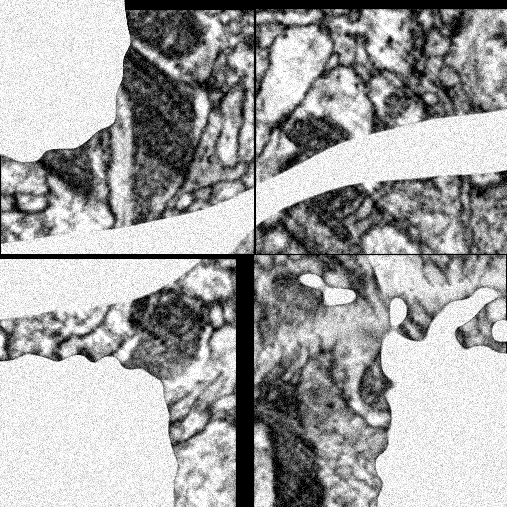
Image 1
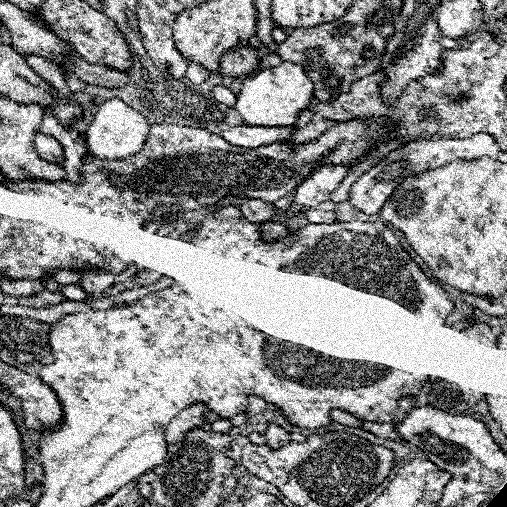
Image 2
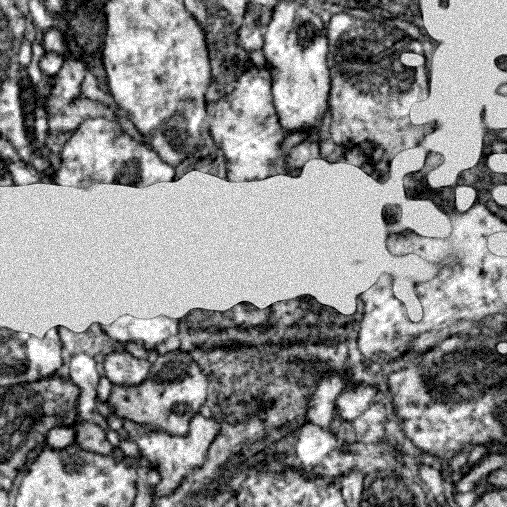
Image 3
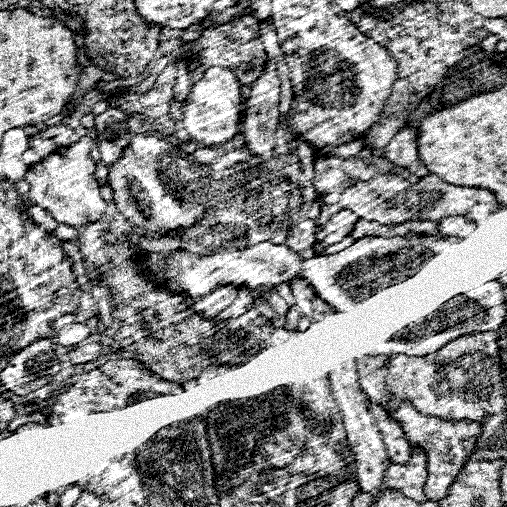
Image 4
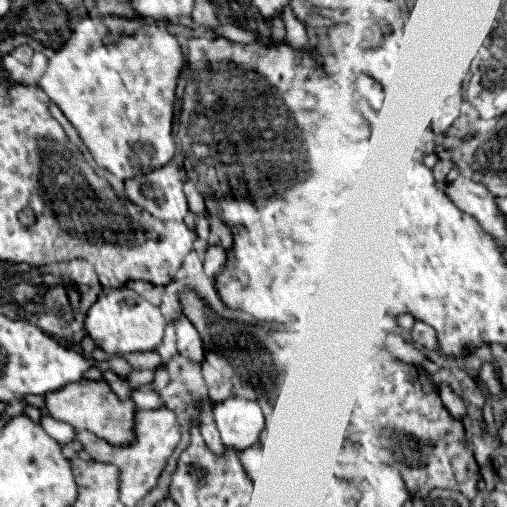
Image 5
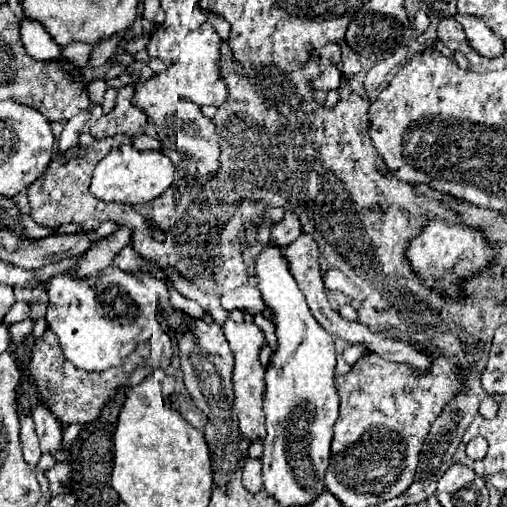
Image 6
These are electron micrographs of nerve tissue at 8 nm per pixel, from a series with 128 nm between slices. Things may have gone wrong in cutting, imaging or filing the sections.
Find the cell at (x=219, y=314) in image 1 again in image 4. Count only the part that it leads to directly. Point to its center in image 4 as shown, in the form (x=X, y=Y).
(x=347, y=242)

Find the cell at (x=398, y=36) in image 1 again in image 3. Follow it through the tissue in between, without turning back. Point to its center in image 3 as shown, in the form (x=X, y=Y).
(x=175, y=457)

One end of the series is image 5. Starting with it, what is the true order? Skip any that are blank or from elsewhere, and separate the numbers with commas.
5, 2, 3, 6, 4, 1

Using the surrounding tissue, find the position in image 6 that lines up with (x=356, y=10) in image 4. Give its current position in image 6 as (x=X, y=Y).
(x=32, y=323)

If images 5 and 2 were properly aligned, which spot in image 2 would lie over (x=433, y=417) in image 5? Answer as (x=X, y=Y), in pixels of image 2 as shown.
(x=32, y=268)

